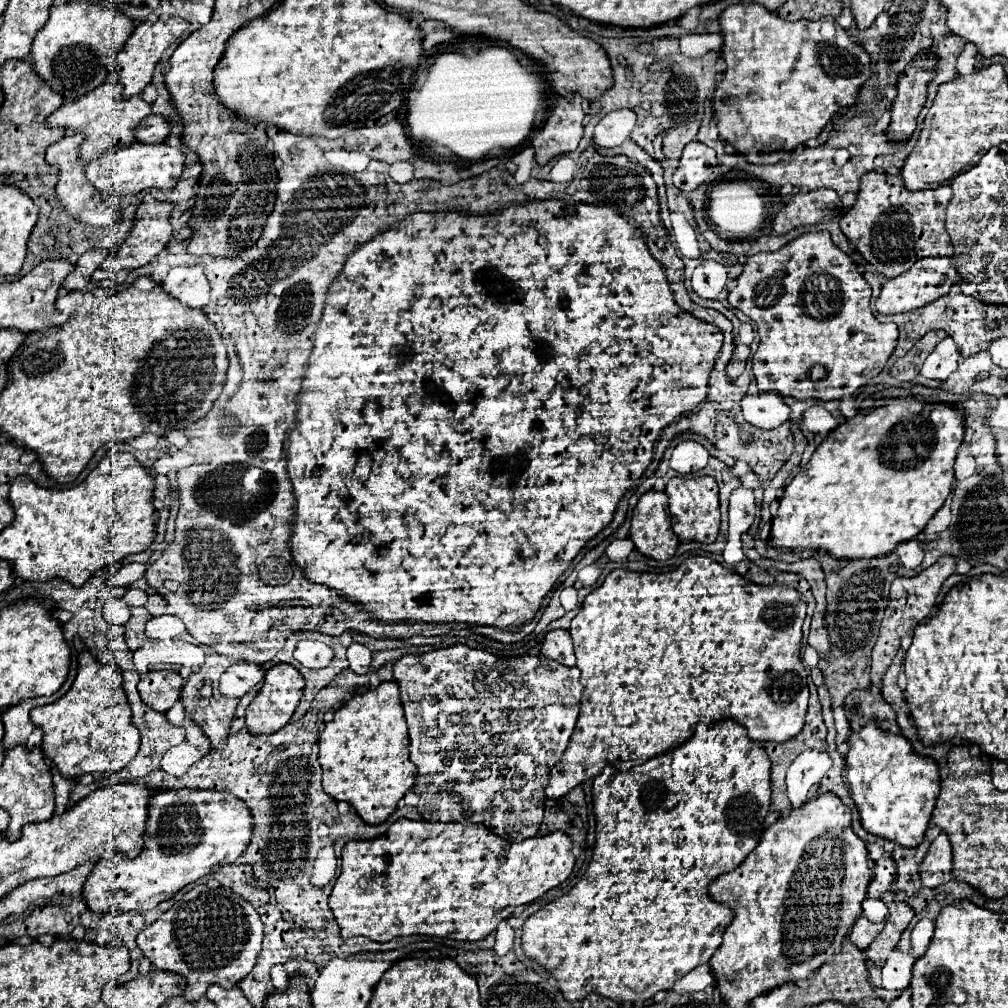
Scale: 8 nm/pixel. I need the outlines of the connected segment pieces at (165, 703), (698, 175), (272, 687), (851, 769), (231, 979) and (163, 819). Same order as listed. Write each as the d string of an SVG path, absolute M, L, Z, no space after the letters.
M162 670L162 672L146 672L140 676L138 692L146 706L154 708L156 712L168 712L174 702L180 698L184 680L178 672Z
M698 140L690 142L684 148L678 170L672 178L674 186L682 192L696 190L710 178L716 164L718 164L718 160L716 160L716 152L712 148L708 148L706 144L698 142Z
M276 664L276 666L272 666L266 672L262 690L256 694L256 698L246 708L246 726L248 726L248 732L252 732L254 736L258 736L258 734L274 734L280 728L284 728L288 724L288 720L292 718L298 702L302 700L302 690L304 690L304 678L300 676L300 672L296 668L292 668L288 664Z
M870 720L848 738L846 782L856 802L864 830L894 840L900 846L914 848L924 840L936 798L940 794L940 774L932 758L914 754L902 734L882 730Z
M200 884L186 892L154 924L144 928L136 942L156 970L186 978L188 990L184 998L192 1002L200 1000L212 984L228 990L250 974L262 950L262 922L258 912L230 888L212 890Z
M186 788L156 792L148 802L142 852L134 860L108 858L94 864L84 884L84 902L92 912L152 910L184 886L232 864L250 844L250 834L252 814L228 792Z

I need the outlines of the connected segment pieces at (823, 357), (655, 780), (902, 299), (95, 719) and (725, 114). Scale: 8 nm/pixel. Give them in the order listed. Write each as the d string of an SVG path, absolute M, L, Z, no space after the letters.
M810 230L810 232L804 232L798 238L790 240L786 246L782 246L776 252L760 252L760 254L750 256L748 262L744 264L742 274L734 280L734 288L728 294L728 304L732 308L742 310L756 324L756 332L760 336L760 346L754 354L754 358L752 358L752 372L756 376L758 390L760 392L774 392L774 394L782 394L782 396L792 396L796 400L808 400L808 398L814 398L814 400L840 400L846 394L854 394L858 388L866 386L874 376L878 376L882 372L882 368L886 366L890 354L896 348L896 340L898 340L896 324L880 324L874 318L874 314L870 310L870 284L862 278L862 274L858 272L854 260L832 244L828 232Z
M722 720L720 724L698 724L694 736L686 742L674 748L672 752L666 752L664 756L656 756L642 766L636 766L628 772L616 772L612 766L604 768L600 776L594 778L592 784L592 804L596 814L596 844L592 862L586 870L586 874L578 880L578 884L564 896L556 898L554 902L546 904L542 910L532 914L524 926L522 926L522 950L526 958L538 962L542 968L546 968L558 982L558 990L564 994L566 1000L576 1002L584 1000L590 992L596 992L600 996L606 996L618 1004L636 1004L646 1002L654 998L656 992L672 990L674 982L694 970L696 966L706 964L716 948L722 942L722 934L726 926L732 922L732 912L724 904L716 904L708 896L708 884L718 878L724 872L732 872L736 866L740 866L746 856L758 846L762 830L764 830L764 818L770 808L770 764L764 748L748 740L744 728L736 724L734 720Z
M924 258L918 260L908 272L902 276L890 278L876 300L876 310L880 314L898 314L898 312L910 312L916 308L922 308L930 302L934 302L940 296L946 296L950 292L950 286L958 280L958 272L952 264L952 258Z
M90 652L80 654L80 668L72 688L56 702L30 712L30 720L42 728L42 754L52 758L62 776L120 772L138 752L140 734L132 724L130 704L122 690L122 670L118 664L102 664Z
M732 4L720 16L724 46L722 58L728 64L726 78L718 82L714 108L720 136L746 156L750 164L776 164L780 152L792 152L806 140L816 138L834 114L844 114L858 100L860 88L872 76L868 52L854 42L834 18L790 22L762 4Z

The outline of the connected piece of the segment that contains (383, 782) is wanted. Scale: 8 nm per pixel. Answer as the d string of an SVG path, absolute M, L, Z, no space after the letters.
M382 682L376 690L368 690L366 694L352 696L342 708L334 712L334 720L326 724L324 732L318 738L318 762L322 766L322 786L328 796L336 802L348 802L354 806L358 816L366 824L382 824L396 810L396 804L404 798L404 794L414 786L416 766L412 766L408 758L408 732L404 710L400 704L400 694L396 682Z

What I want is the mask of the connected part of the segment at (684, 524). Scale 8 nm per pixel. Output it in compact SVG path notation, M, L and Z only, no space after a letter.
M678 476L666 484L664 490L670 498L670 518L672 528L678 540L696 540L696 542L714 542L720 530L720 508L718 508L718 484L714 478L700 476L700 478L686 478Z

